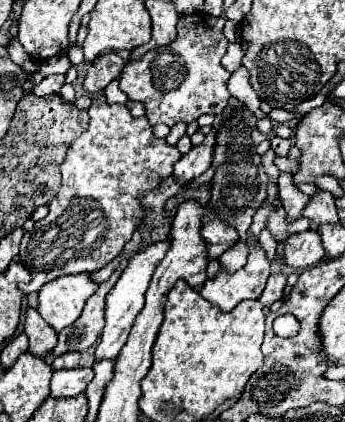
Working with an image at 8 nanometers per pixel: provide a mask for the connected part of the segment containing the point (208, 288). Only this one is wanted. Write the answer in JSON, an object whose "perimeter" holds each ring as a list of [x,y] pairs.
{"perimeter":[[[251,234],[247,244],[249,258],[241,270],[237,270],[235,274],[227,274],[225,270],[221,270],[215,280],[207,280],[201,288],[201,296],[211,304],[217,304],[223,312],[231,312],[241,300],[259,298],[265,288],[267,276],[271,274],[271,262],[267,260],[263,248],[251,238]]]}

